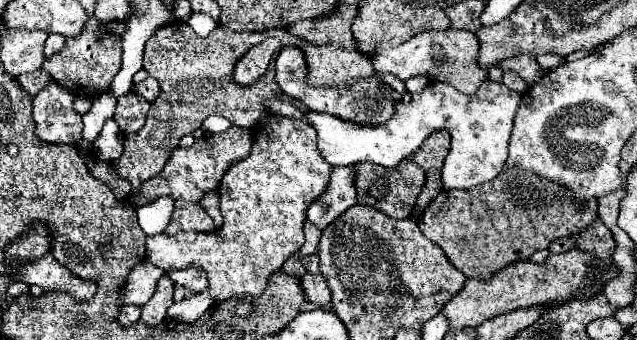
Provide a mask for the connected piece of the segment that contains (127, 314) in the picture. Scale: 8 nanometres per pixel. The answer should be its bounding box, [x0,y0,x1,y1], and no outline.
[118,304,140,324]

